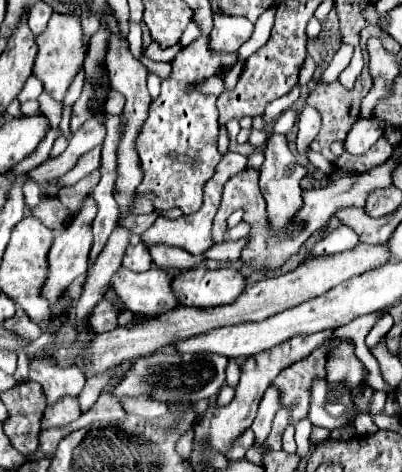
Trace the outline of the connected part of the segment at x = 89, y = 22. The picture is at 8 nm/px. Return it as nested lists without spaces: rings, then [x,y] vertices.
[[[89,16],[87,20],[81,20],[81,26],[83,26],[83,32],[85,32],[87,46],[89,46],[91,36],[93,36],[93,34],[99,30],[99,18],[97,18],[97,16]]]

